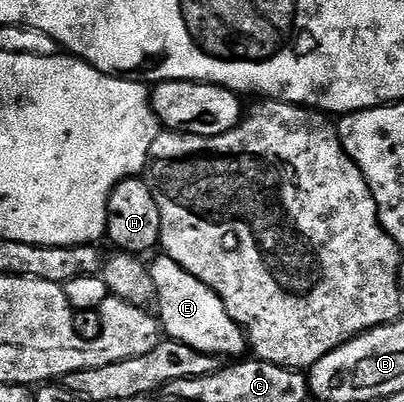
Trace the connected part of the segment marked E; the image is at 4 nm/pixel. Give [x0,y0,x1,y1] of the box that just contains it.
[149,256,247,360]

